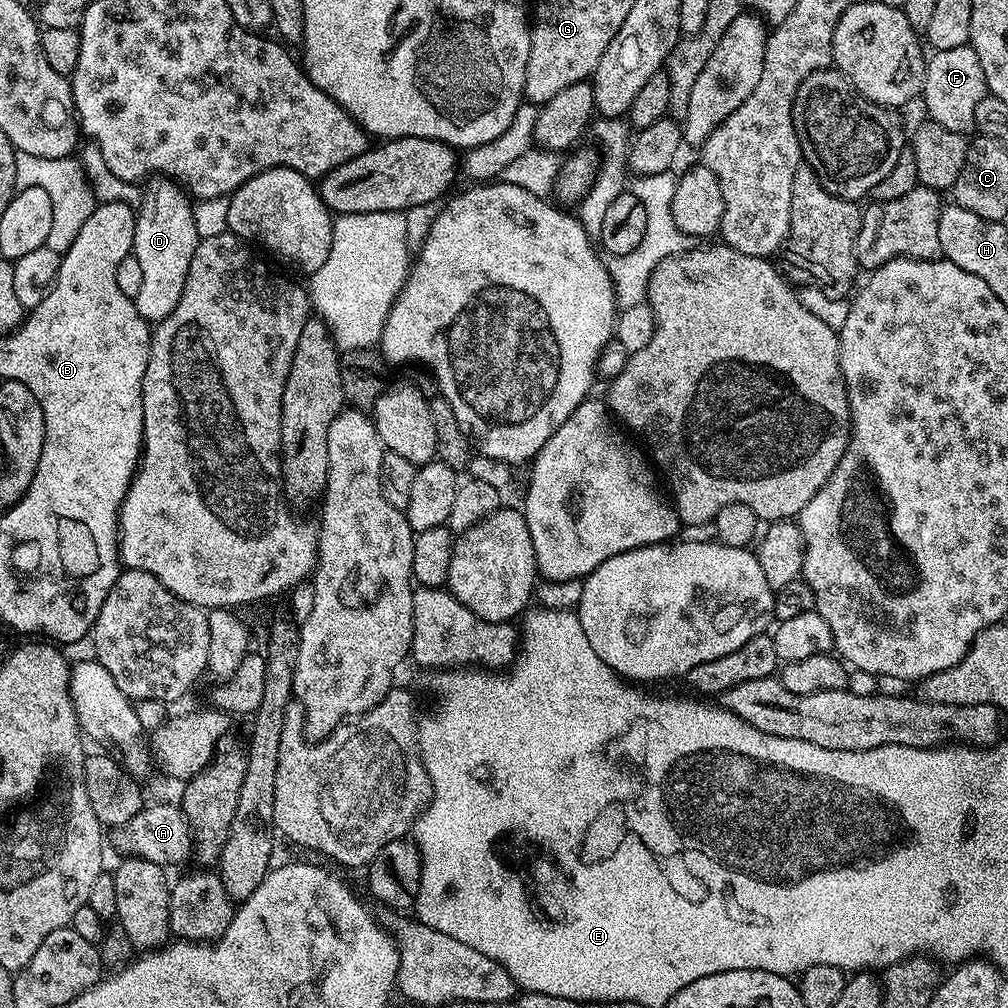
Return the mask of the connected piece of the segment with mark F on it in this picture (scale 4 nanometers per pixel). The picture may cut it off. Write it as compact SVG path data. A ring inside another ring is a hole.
M968 44L957 46L954 50L933 51L924 65L924 86L922 101L927 119L938 122L938 126L946 126L946 130L972 134L976 132L974 110L978 110L978 102L988 92L988 83L982 74L982 62L978 62L978 54Z

